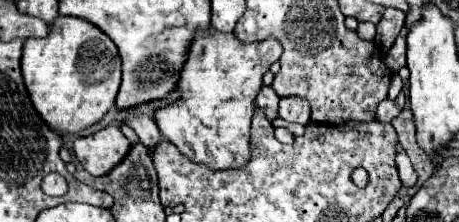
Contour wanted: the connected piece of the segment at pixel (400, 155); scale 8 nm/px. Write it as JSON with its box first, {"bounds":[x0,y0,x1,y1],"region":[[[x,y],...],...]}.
{"bounds":[396,144,418,186],"region":[[[396,144],[396,166],[398,166],[398,172],[400,172],[400,176],[402,176],[402,184],[404,184],[404,186],[414,186],[418,176],[416,176],[416,172],[414,172],[412,164],[410,164],[408,154],[404,152],[404,148],[402,148],[400,144]]]}

